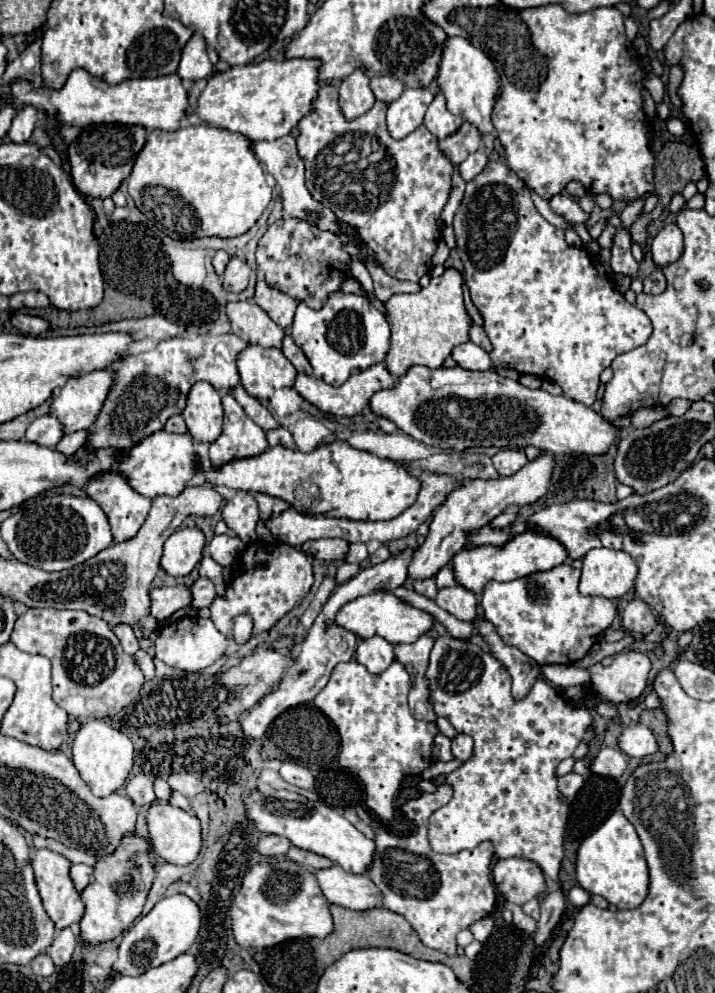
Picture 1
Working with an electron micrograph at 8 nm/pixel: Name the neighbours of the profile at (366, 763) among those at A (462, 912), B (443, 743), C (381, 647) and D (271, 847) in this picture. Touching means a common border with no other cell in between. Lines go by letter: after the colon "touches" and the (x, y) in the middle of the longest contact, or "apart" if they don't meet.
A: touches (377, 816)
B: touches (433, 746)
C: touches (371, 671)
D: apart

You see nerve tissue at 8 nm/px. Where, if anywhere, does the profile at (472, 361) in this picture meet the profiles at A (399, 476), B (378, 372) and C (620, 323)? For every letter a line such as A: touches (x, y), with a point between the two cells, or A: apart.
A: apart
B: apart
C: touches (491, 361)

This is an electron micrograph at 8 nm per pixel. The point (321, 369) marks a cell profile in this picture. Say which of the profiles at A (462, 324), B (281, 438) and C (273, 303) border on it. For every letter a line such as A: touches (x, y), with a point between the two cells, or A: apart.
A: touches (389, 337)
B: apart
C: touches (294, 315)

